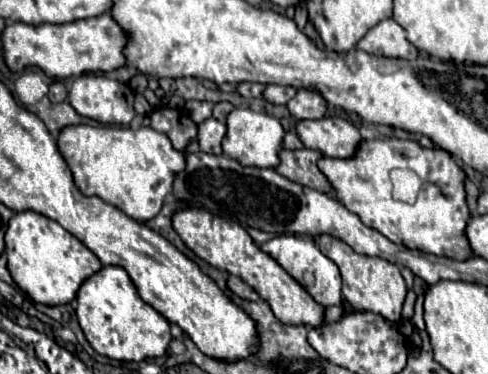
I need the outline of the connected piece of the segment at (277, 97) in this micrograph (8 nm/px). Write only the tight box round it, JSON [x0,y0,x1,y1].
[263,86,295,104]

